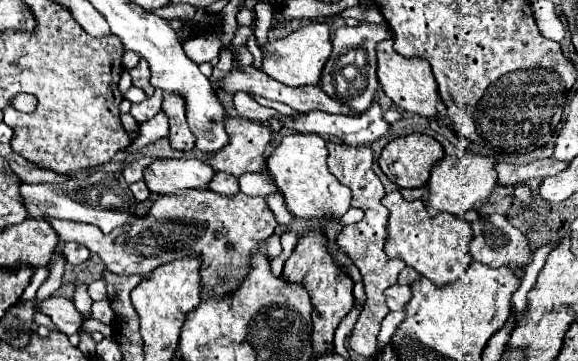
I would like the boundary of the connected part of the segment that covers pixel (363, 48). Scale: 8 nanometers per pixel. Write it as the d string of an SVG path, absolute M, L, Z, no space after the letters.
M361 23L357 27L339 27L333 33L333 53L323 67L321 75L321 89L331 95L333 99L347 103L357 113L363 113L375 99L379 89L377 83L377 59L375 59L375 45L383 39L389 39L391 33L387 31L387 23L383 25L367 25Z

